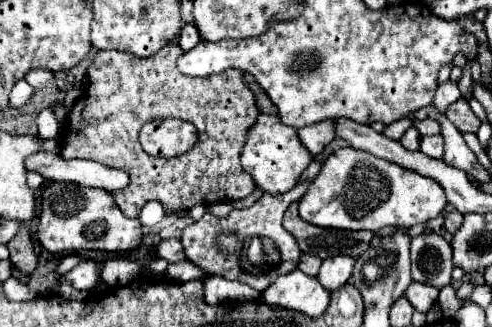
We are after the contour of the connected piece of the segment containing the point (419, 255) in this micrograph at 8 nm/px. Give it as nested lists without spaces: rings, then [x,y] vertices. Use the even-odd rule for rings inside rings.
[[[429,231],[413,237],[411,241],[413,281],[433,287],[445,287],[451,283],[451,245],[441,235]]]

